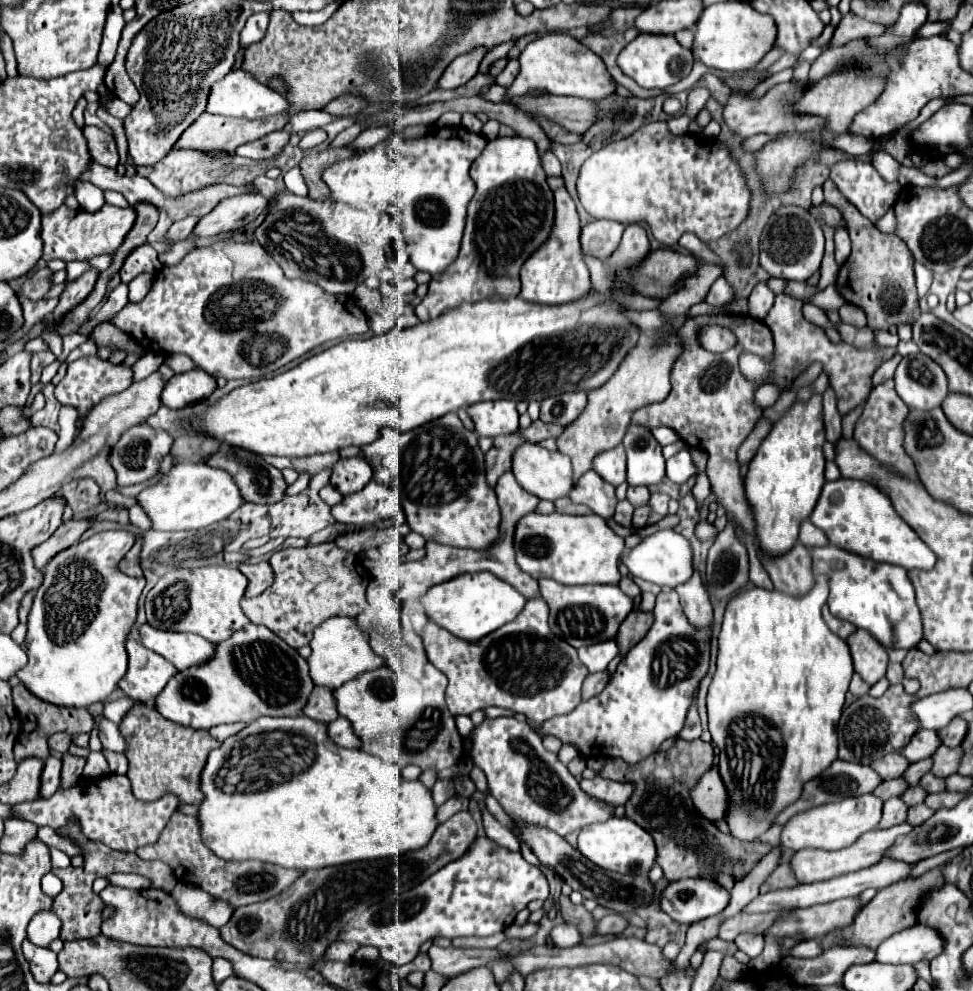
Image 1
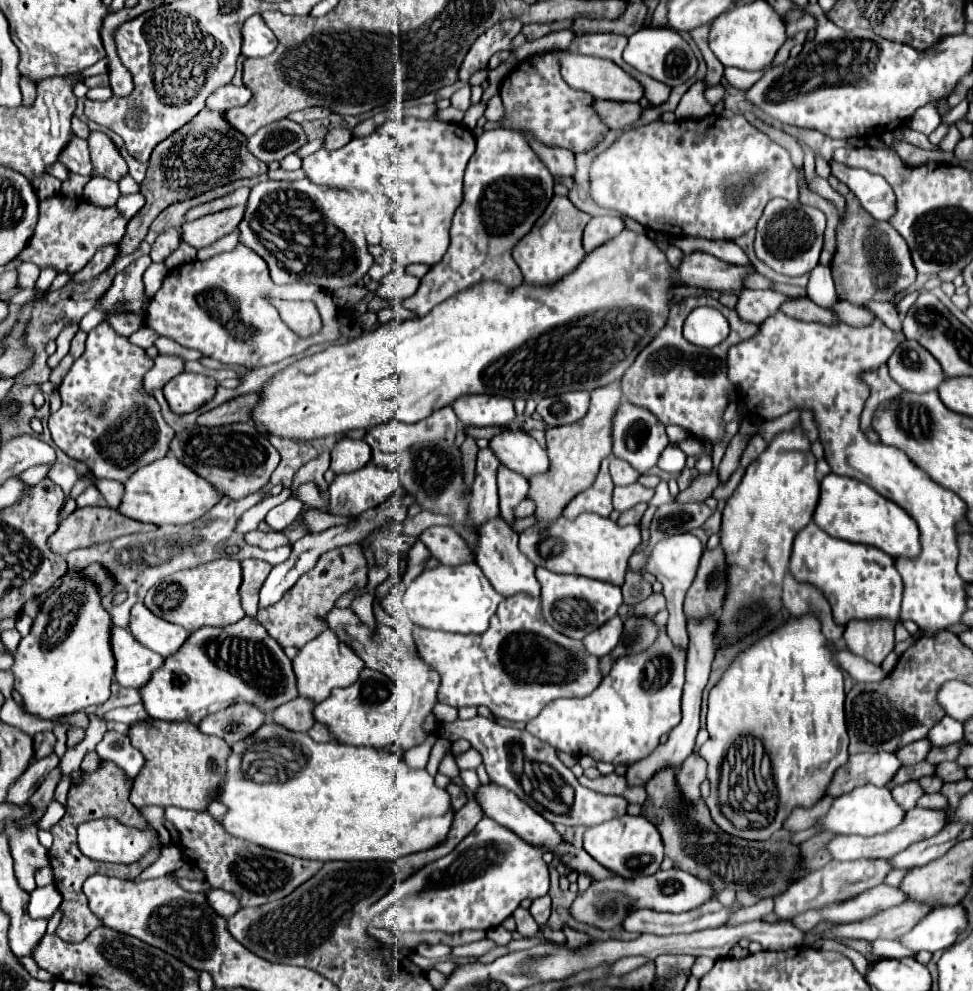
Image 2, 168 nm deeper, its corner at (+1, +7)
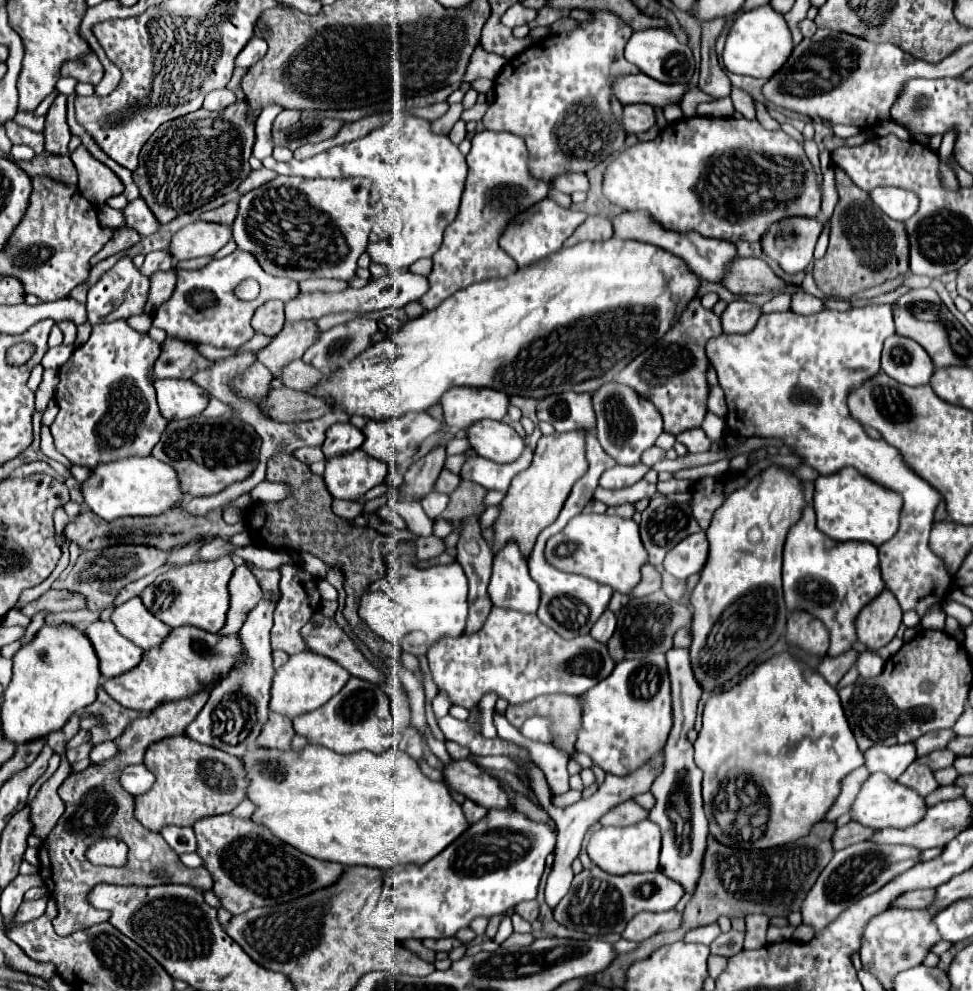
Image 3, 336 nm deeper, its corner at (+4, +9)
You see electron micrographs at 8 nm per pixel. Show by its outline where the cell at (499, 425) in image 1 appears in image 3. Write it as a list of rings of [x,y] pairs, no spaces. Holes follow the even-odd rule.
[[[453,387],[441,397],[443,417],[449,427],[469,429],[481,419],[503,421],[509,407],[509,397],[485,387]]]

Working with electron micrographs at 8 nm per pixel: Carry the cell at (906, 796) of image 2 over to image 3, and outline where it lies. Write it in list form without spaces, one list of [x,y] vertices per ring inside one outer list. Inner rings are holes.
[[[911,763],[907,771],[899,777],[899,781],[909,789],[917,789],[921,797],[927,797],[931,791],[939,787],[937,781],[933,779],[933,771],[927,765],[919,765],[919,763]]]

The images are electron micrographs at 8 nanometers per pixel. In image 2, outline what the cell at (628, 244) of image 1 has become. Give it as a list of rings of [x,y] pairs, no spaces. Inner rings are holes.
[[[622,231],[608,243],[596,247],[592,253],[588,253],[582,263],[576,267],[576,271],[570,271],[562,279],[550,285],[528,285],[522,283],[514,289],[506,289],[500,281],[480,281],[468,291],[456,293],[454,297],[446,299],[444,303],[436,305],[428,315],[414,317],[408,321],[390,321],[386,325],[380,325],[376,331],[370,331],[350,343],[344,345],[330,345],[326,351],[316,353],[312,357],[306,357],[302,361],[296,361],[294,365],[286,367],[278,375],[274,375],[264,391],[260,391],[260,403],[252,411],[252,421],[258,427],[264,427],[266,433],[278,435],[278,437],[290,437],[290,439],[318,439],[318,437],[328,437],[328,435],[344,435],[350,429],[370,429],[380,423],[388,423],[392,419],[398,419],[402,423],[416,423],[428,415],[432,415],[434,409],[446,407],[452,401],[456,401],[460,395],[470,395],[470,393],[486,393],[486,395],[500,395],[508,399],[544,399],[548,395],[560,395],[566,391],[594,391],[598,387],[610,385],[616,379],[620,381],[624,371],[634,363],[636,355],[656,337],[656,333],[666,325],[668,311],[670,311],[670,301],[674,299],[672,295],[672,267],[664,255],[664,251],[658,249],[658,245],[648,239],[646,235],[638,235],[632,231]]]

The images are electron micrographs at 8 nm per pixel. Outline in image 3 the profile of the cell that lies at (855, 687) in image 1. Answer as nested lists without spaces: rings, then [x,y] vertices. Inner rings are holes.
[[[861,651],[857,661],[855,661],[855,667],[859,671],[861,677],[877,677],[883,669],[883,659],[877,655],[877,653],[871,653],[871,651]]]

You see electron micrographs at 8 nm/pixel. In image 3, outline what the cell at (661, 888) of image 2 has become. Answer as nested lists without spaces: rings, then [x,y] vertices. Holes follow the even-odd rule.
[[[599,867],[583,869],[575,875],[569,893],[561,899],[561,903],[553,909],[555,919],[567,929],[575,929],[587,935],[605,937],[611,933],[621,935],[617,925],[627,923],[639,911],[669,911],[685,895],[681,883],[665,877],[661,871],[655,873],[633,873],[633,875],[611,875]]]

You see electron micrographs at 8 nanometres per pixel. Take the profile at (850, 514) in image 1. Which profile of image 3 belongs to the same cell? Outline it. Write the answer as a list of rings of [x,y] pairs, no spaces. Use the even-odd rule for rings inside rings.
[[[845,467],[833,475],[819,475],[815,479],[813,507],[817,513],[817,529],[827,537],[837,541],[867,541],[881,547],[899,531],[903,499],[899,493],[863,477],[857,469]]]

